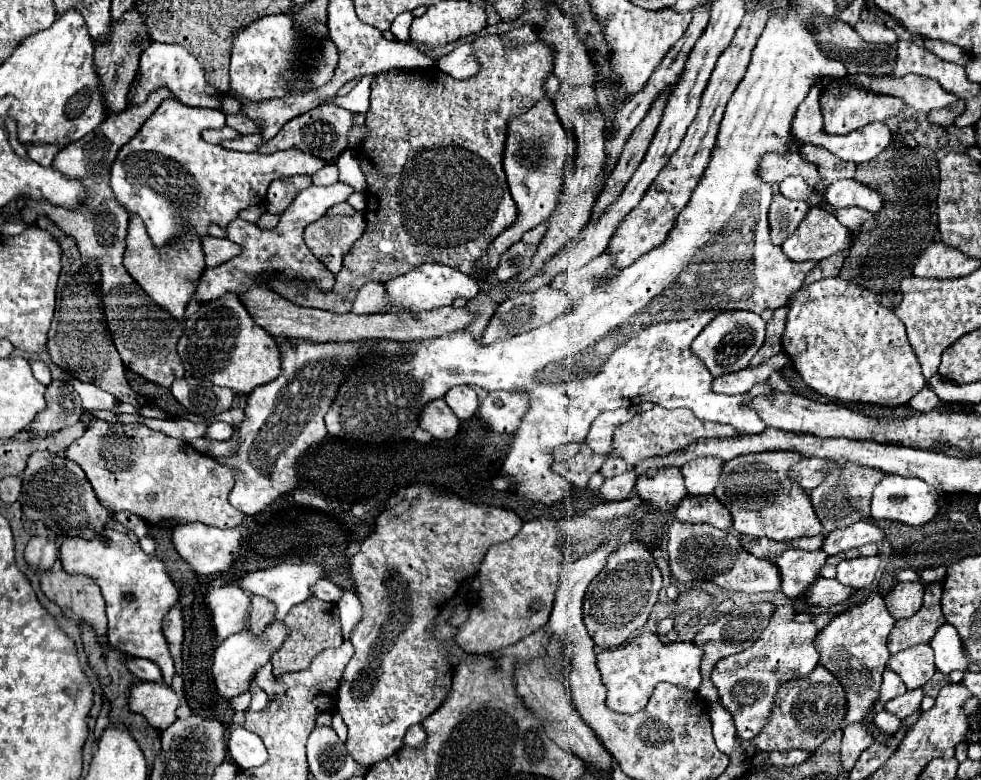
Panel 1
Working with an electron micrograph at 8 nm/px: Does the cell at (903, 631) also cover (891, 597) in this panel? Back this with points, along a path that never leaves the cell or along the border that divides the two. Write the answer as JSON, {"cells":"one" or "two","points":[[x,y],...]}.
{"cells":"two","points":[[896,620],[912,617],[913,615],[915,615],[915,613],[917,613],[917,611],[919,611],[919,609],[921,609],[924,603],[924,584]]}

